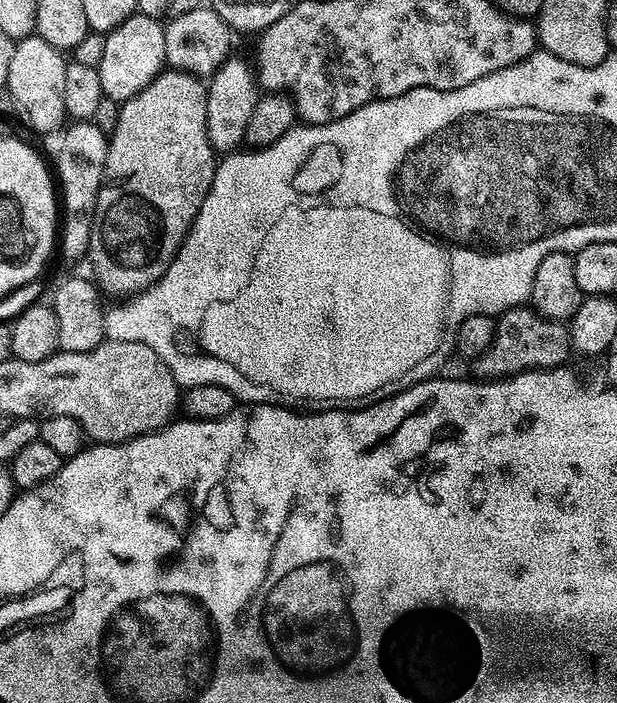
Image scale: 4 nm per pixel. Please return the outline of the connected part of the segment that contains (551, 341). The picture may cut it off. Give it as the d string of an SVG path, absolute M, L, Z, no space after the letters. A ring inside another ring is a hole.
M521 306L511 308L499 313L495 317L496 333L494 342L475 360L471 361L471 375L481 382L489 380L502 380L506 376L517 376L523 372L541 372L547 368L559 368L569 363L568 356L573 355L572 342L568 339L567 327L559 320L548 320L544 316L536 313L536 309L531 306Z

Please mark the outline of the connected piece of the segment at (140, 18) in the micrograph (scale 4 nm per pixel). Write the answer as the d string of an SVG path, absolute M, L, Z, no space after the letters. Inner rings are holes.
M136 11L122 26L106 35L106 50L102 54L102 62L98 68L98 78L102 82L102 90L109 101L123 102L134 98L145 88L155 76L165 71L166 34L164 24L154 18L146 18L146 14Z

